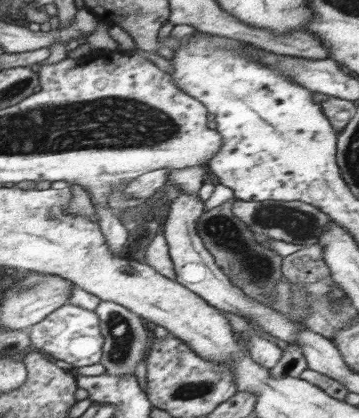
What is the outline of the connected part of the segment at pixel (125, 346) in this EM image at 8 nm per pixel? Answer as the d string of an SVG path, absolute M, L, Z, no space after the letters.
M101 300L94 312L100 319L100 330L104 337L102 358L100 363L105 367L105 373L113 376L135 374L138 362L146 359L152 336L145 330L141 316L115 302Z

